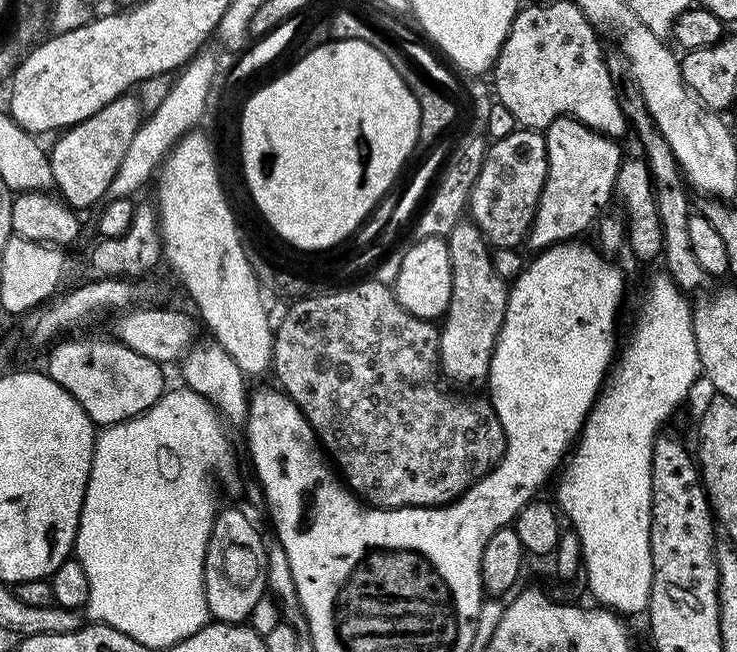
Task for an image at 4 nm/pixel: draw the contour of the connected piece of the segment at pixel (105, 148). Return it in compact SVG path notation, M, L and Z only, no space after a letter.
M125 94L110 102L98 114L86 118L72 128L65 128L50 144L50 170L55 191L73 210L95 209L102 194L114 179L114 174L133 141L142 121L141 101L135 95Z

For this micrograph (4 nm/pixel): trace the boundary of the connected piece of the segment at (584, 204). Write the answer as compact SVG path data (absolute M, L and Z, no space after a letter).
M560 116L543 129L546 142L546 182L538 198L532 228L528 232L527 247L543 250L575 241L588 227L601 219L604 207L613 203L618 170L622 163L620 148L615 139L596 132L578 122L573 116Z

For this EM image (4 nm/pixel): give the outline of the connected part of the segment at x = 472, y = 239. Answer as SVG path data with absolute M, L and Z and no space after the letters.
M461 219L446 238L452 271L452 289L448 310L439 325L440 371L456 384L487 381L492 351L502 330L508 305L509 285L494 268L487 240L471 219Z

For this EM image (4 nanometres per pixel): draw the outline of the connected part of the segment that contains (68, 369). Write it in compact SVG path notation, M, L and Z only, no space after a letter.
M112 338L63 340L59 341L61 344L56 349L53 347L47 353L46 375L75 398L93 424L107 426L134 418L154 406L164 395L166 385L164 372L160 369L163 367L157 361L139 356Z

